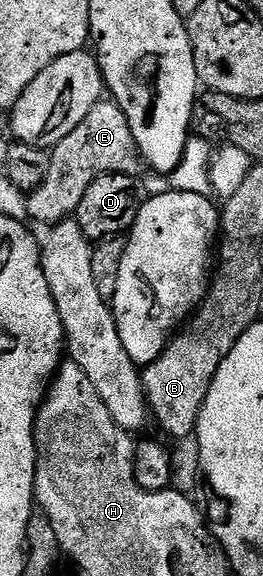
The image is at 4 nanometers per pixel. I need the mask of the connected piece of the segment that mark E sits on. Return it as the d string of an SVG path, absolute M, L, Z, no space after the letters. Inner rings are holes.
M101 100L88 113L86 120L70 132L54 147L50 153L50 172L46 172L46 180L27 195L28 218L36 222L55 224L71 219L75 215L78 204L82 204L82 196L94 180L103 174L139 175L142 159L140 149L136 147L134 132L130 132L130 124L122 112L122 108L111 100Z

